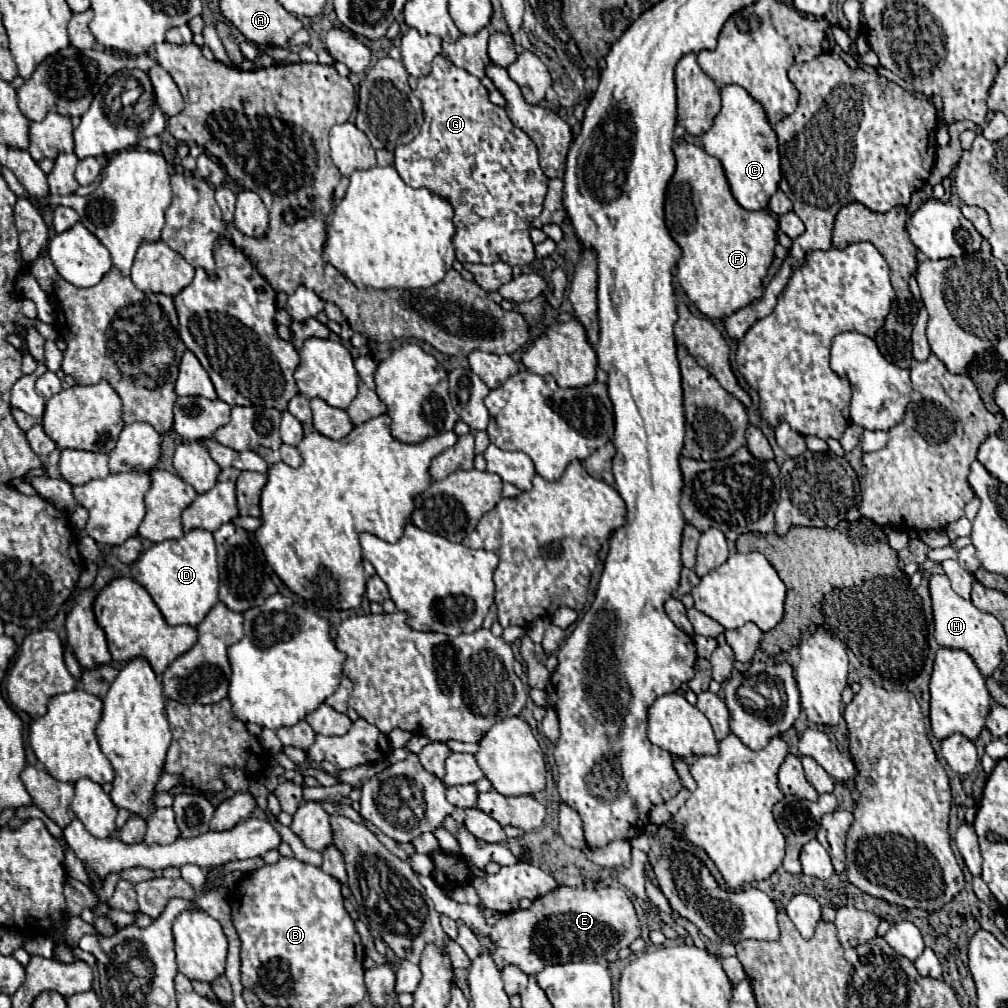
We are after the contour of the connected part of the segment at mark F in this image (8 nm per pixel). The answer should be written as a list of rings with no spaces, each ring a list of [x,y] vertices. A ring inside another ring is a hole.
[[[680,141],[674,145],[674,155],[676,155],[676,171],[666,187],[664,215],[666,215],[666,227],[672,239],[682,249],[682,257],[678,259],[676,279],[680,287],[684,289],[684,293],[688,295],[688,299],[698,307],[702,315],[710,319],[724,319],[732,315],[734,311],[762,297],[764,293],[762,279],[766,277],[768,267],[774,259],[778,223],[766,211],[742,209],[730,193],[720,161],[716,157],[710,157],[702,147]]]

